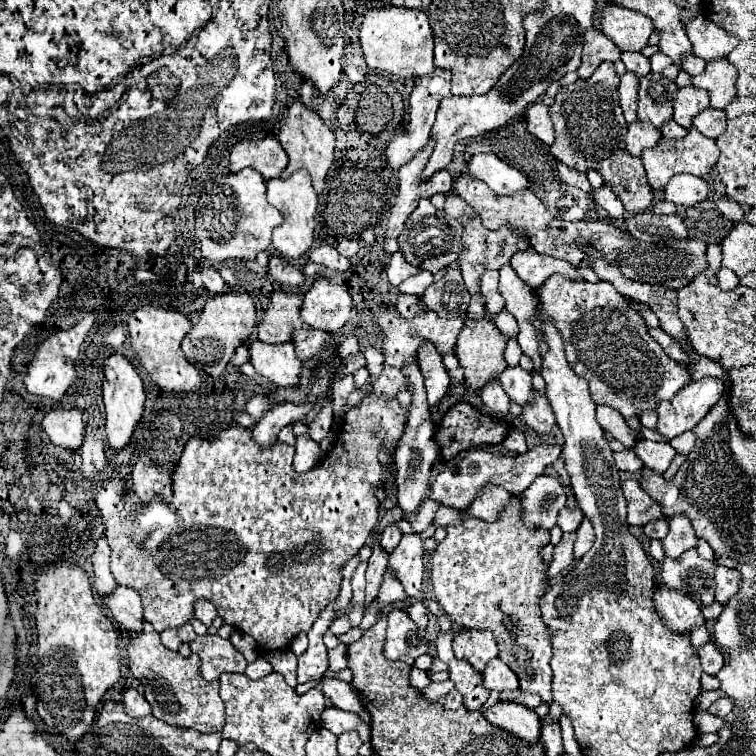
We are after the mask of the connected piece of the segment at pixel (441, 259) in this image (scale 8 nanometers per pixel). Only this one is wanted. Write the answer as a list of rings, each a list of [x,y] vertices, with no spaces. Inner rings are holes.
[[[421,199],[417,209],[405,221],[405,227],[403,227],[401,235],[397,237],[397,241],[399,241],[399,247],[405,255],[405,259],[411,265],[437,273],[437,271],[457,263],[457,259],[461,255],[461,225],[457,223],[457,219],[449,217],[443,209],[437,209],[429,199]]]

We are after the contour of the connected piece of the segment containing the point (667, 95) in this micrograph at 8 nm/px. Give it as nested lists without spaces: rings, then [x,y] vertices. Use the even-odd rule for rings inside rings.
[[[649,73],[639,81],[639,109],[637,119],[649,121],[661,133],[663,125],[673,117],[673,95],[677,85],[663,73]]]

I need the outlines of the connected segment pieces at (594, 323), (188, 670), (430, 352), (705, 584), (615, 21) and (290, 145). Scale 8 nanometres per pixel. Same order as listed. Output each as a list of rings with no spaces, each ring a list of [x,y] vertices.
[[[553,275],[537,289],[537,297],[539,305],[531,323],[539,339],[539,357],[547,351],[541,325],[549,321],[563,335],[571,369],[579,377],[585,377],[595,405],[609,405],[625,419],[639,419],[641,411],[655,409],[665,399],[671,401],[689,383],[689,371],[673,361],[657,343],[653,345],[645,319],[611,283],[579,283],[563,275]]]
[[[143,623],[141,633],[131,633],[129,645],[129,669],[131,673],[145,685],[145,699],[149,701],[153,715],[173,727],[189,727],[201,733],[221,731],[225,725],[223,701],[219,697],[219,681],[205,681],[201,677],[201,661],[199,655],[183,657],[167,649],[161,643],[157,631],[153,631],[151,623]]]
[[[433,343],[421,345],[421,349],[417,351],[417,361],[419,361],[419,369],[425,379],[429,407],[435,407],[443,399],[443,395],[449,387],[449,375],[445,371],[445,367],[441,363],[441,355],[433,347]]]
[[[697,549],[685,551],[679,561],[665,557],[661,563],[661,581],[665,587],[689,595],[697,605],[715,601],[715,583],[711,561],[697,555]]]
[[[609,5],[601,15],[601,31],[621,51],[641,51],[649,43],[653,21],[639,11],[621,5]]]
[[[293,103],[289,107],[287,119],[285,119],[277,139],[279,139],[281,147],[285,149],[285,153],[289,155],[289,165],[287,165],[287,169],[283,171],[281,177],[287,177],[287,175],[291,175],[293,171],[299,171],[299,169],[307,169],[311,179],[313,179],[313,187],[317,191],[317,197],[321,197],[325,181],[327,181],[327,173],[333,167],[333,153],[335,153],[335,147],[337,147],[335,133],[323,123],[323,119],[315,111],[307,109],[303,103]]]

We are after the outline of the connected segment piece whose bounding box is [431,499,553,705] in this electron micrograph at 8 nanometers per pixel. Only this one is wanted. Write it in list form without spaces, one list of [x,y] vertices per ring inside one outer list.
[[[513,499],[501,517],[495,523],[487,523],[481,519],[465,517],[461,525],[449,525],[445,541],[439,543],[431,557],[431,581],[433,581],[433,593],[445,613],[461,627],[465,629],[483,629],[491,631],[495,637],[495,643],[499,645],[501,661],[515,671],[519,677],[519,689],[525,693],[539,695],[543,703],[553,703],[553,691],[551,691],[551,679],[553,671],[549,667],[553,651],[551,651],[551,633],[541,621],[539,613],[539,599],[547,589],[545,571],[547,565],[539,555],[539,549],[549,543],[549,531],[529,531],[521,519],[521,507],[517,499]]]

